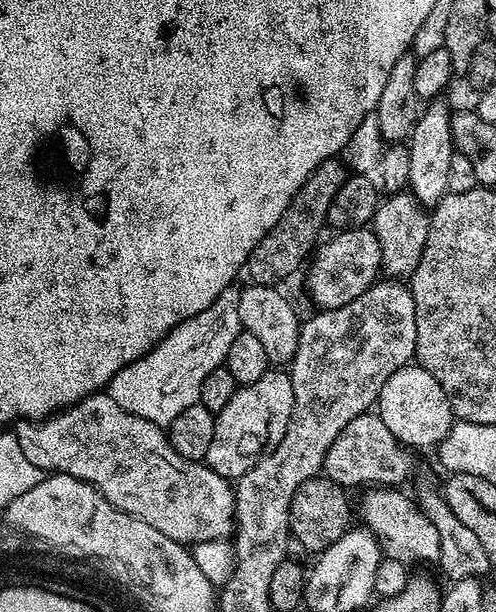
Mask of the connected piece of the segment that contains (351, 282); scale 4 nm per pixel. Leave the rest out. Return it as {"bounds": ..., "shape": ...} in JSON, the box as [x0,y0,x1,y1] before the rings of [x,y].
{"bounds":[305,227,382,310],"shape":[[[370,227],[344,229],[330,236],[334,237],[327,236],[315,248],[305,270],[306,289],[319,310],[352,303],[352,299],[364,295],[364,291],[368,291],[368,287],[372,287],[382,273],[380,240]]]}

